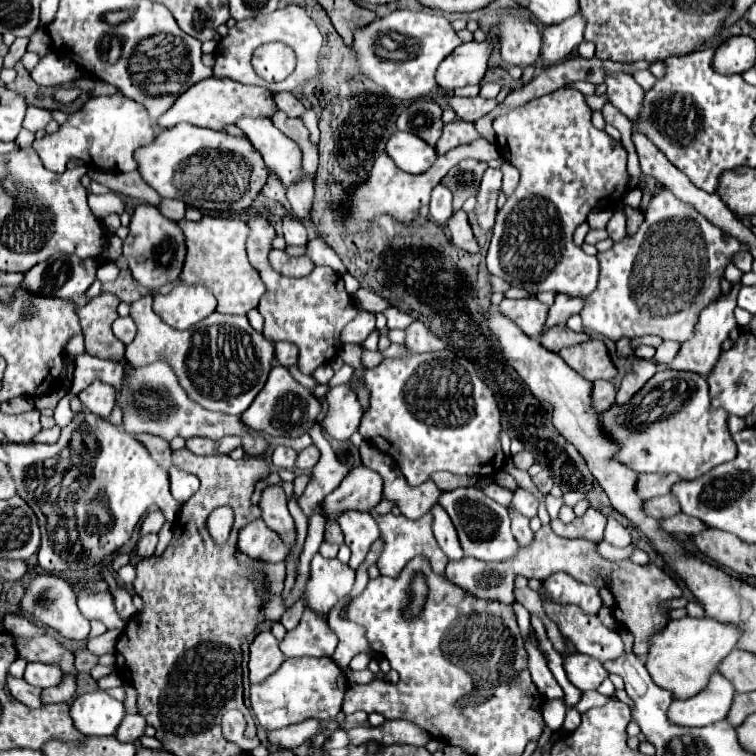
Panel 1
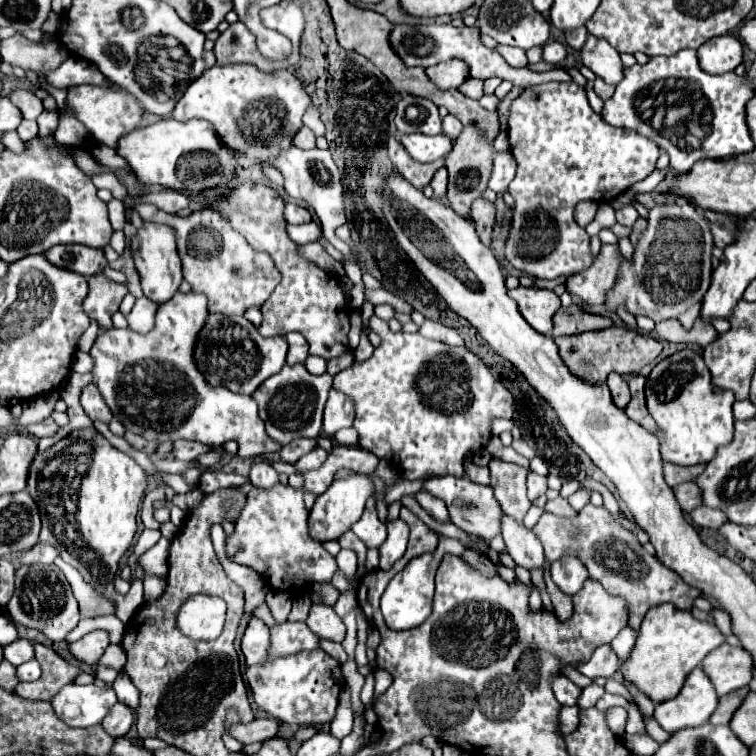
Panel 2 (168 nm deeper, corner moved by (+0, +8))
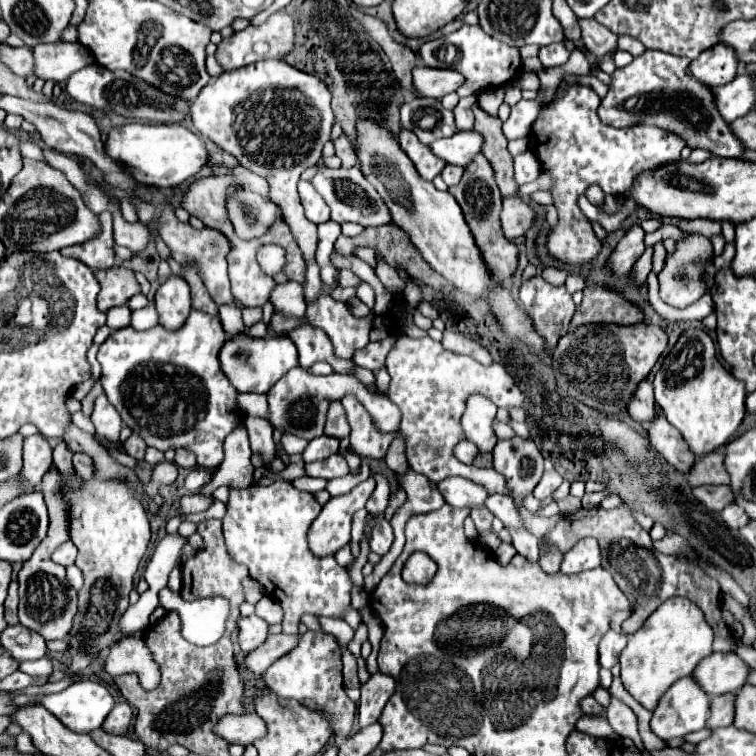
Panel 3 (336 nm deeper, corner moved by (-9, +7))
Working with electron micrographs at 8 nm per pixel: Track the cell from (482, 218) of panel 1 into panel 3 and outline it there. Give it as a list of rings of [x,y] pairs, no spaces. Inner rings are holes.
[[[526,151],[514,157],[514,181],[518,185],[530,183],[538,177],[538,159],[534,157],[534,153]]]

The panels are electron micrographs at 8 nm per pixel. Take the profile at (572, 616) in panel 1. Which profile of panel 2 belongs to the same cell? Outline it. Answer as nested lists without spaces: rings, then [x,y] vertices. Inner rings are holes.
[[[501,516],[501,536],[503,542],[511,554],[511,558],[525,568],[533,568],[533,566],[543,566],[543,548],[541,542],[537,540],[537,536],[525,528],[523,524],[517,524],[517,520],[513,520],[511,516]]]

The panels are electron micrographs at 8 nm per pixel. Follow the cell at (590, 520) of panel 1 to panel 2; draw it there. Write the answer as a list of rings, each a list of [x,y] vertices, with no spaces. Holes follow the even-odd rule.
[[[557,496],[555,500],[547,500],[545,510],[551,512],[551,514],[557,514],[557,516],[563,516],[563,518],[571,518],[571,516],[577,514],[577,512],[569,506],[569,502],[567,502],[565,498],[561,498],[561,496]]]

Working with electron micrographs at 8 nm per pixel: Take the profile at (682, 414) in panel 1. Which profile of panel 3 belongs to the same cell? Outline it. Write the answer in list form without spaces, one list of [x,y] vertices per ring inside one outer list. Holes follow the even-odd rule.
[[[688,327],[682,333],[682,337],[678,339],[670,355],[664,359],[662,367],[656,371],[654,393],[656,393],[656,403],[662,407],[666,419],[682,433],[684,441],[688,443],[696,459],[722,447],[736,433],[736,429],[740,427],[746,415],[746,407],[744,407],[746,391],[744,391],[742,381],[730,377],[730,373],[724,369],[724,365],[716,357],[716,347],[712,343],[712,337],[700,327]]]

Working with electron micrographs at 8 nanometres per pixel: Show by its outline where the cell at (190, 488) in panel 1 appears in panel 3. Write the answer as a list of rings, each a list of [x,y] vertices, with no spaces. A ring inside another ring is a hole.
[[[196,467],[196,469],[192,469],[192,471],[188,473],[184,487],[186,487],[186,491],[190,491],[190,493],[198,493],[200,487],[204,487],[210,479],[212,479],[210,471],[206,471],[204,467]]]

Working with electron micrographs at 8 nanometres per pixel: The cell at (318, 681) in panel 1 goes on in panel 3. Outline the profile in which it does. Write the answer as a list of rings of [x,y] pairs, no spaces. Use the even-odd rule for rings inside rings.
[[[306,631],[300,637],[296,649],[292,649],[286,657],[280,657],[274,665],[270,665],[262,675],[262,683],[276,693],[280,699],[296,699],[306,709],[320,713],[332,723],[334,737],[346,739],[350,735],[354,717],[356,717],[356,703],[352,703],[344,691],[342,683],[342,659],[340,647],[336,639],[322,631]]]

